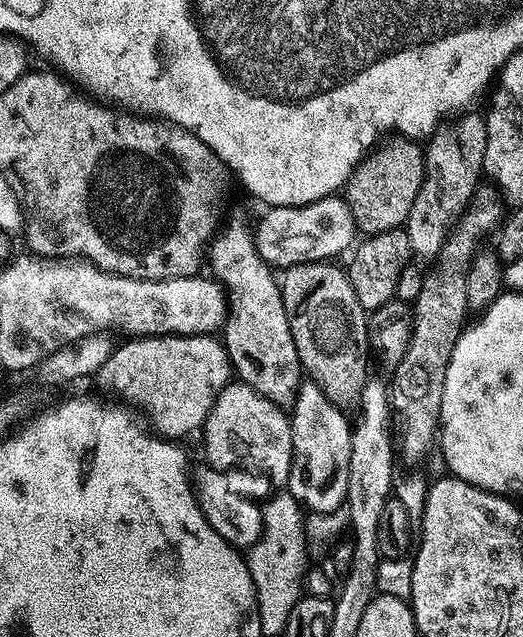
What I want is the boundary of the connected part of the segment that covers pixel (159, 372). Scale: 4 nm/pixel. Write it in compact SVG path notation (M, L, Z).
M157 334L151 338L130 338L129 340L123 341L126 342L123 346L120 344L115 345L111 352L111 355L108 356L108 360L104 361L102 367L96 373L96 380L98 380L98 386L102 390L107 390L110 394L115 394L119 398L119 403L125 404L127 407L139 410L144 417L150 421L149 429L153 431L155 435L161 436L166 440L182 440L185 434L190 434L193 432L201 431L202 427L206 424L206 417L208 412L212 408L212 404L216 400L216 396L220 393L221 390L226 386L227 382L231 381L232 378L232 367L230 365L230 357L226 355L225 345L221 341L217 342L217 337L211 336L209 334Z

